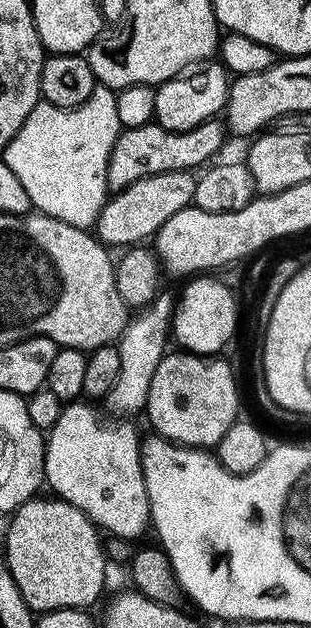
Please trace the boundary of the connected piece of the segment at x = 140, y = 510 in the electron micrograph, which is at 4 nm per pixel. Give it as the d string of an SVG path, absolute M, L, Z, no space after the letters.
M84 401L66 402L58 413L53 428L47 431L45 442L45 480L54 496L65 499L75 509L97 524L102 532L110 531L121 539L137 539L151 527L149 498L141 464L142 436L132 427L132 422L106 417L98 408Z

